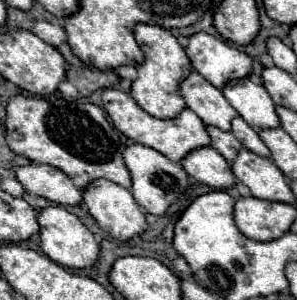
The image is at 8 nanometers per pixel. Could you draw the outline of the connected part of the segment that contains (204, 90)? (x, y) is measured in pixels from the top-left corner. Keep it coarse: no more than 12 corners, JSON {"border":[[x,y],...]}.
{"border":[[193,72],[181,94],[207,126],[231,130],[237,110]]}

